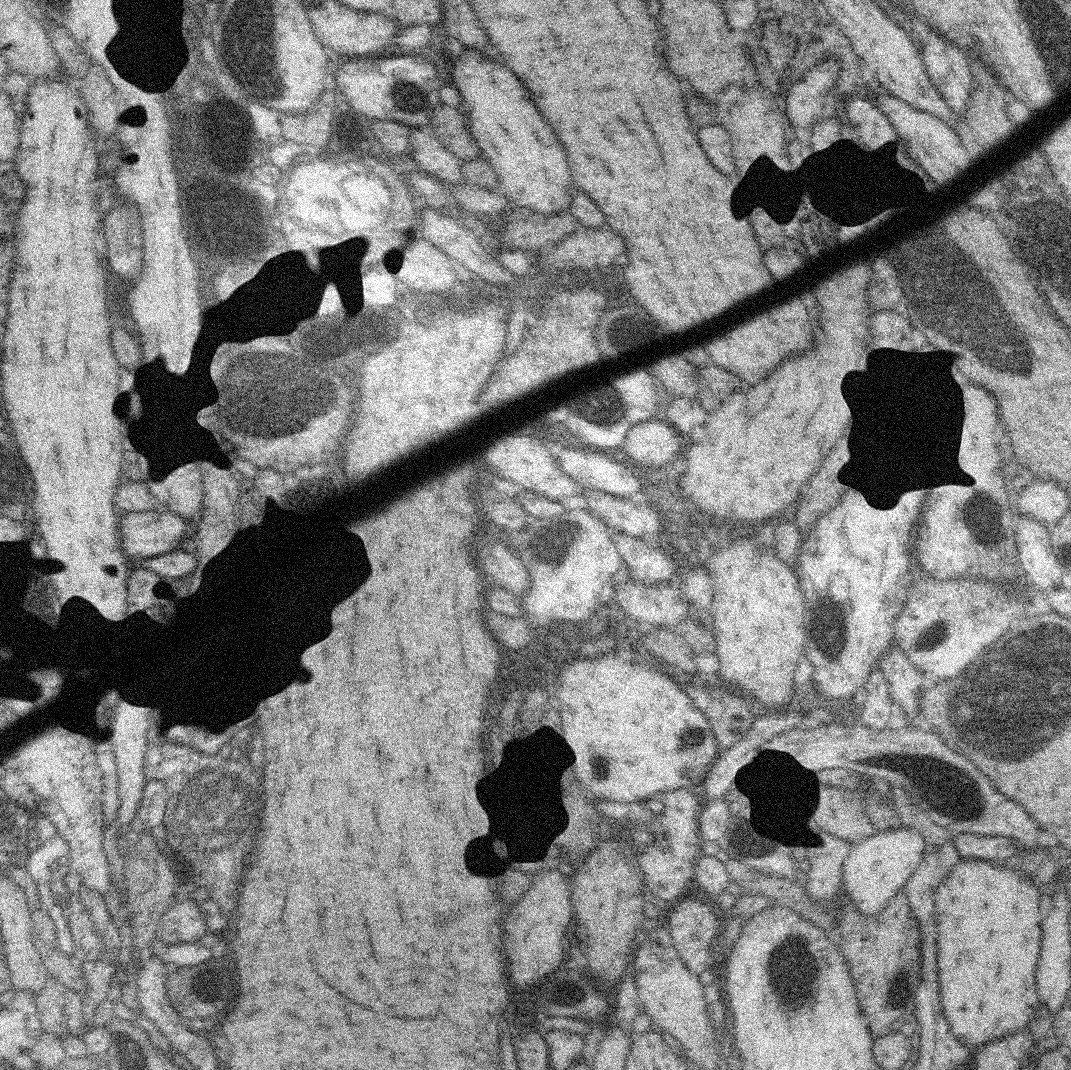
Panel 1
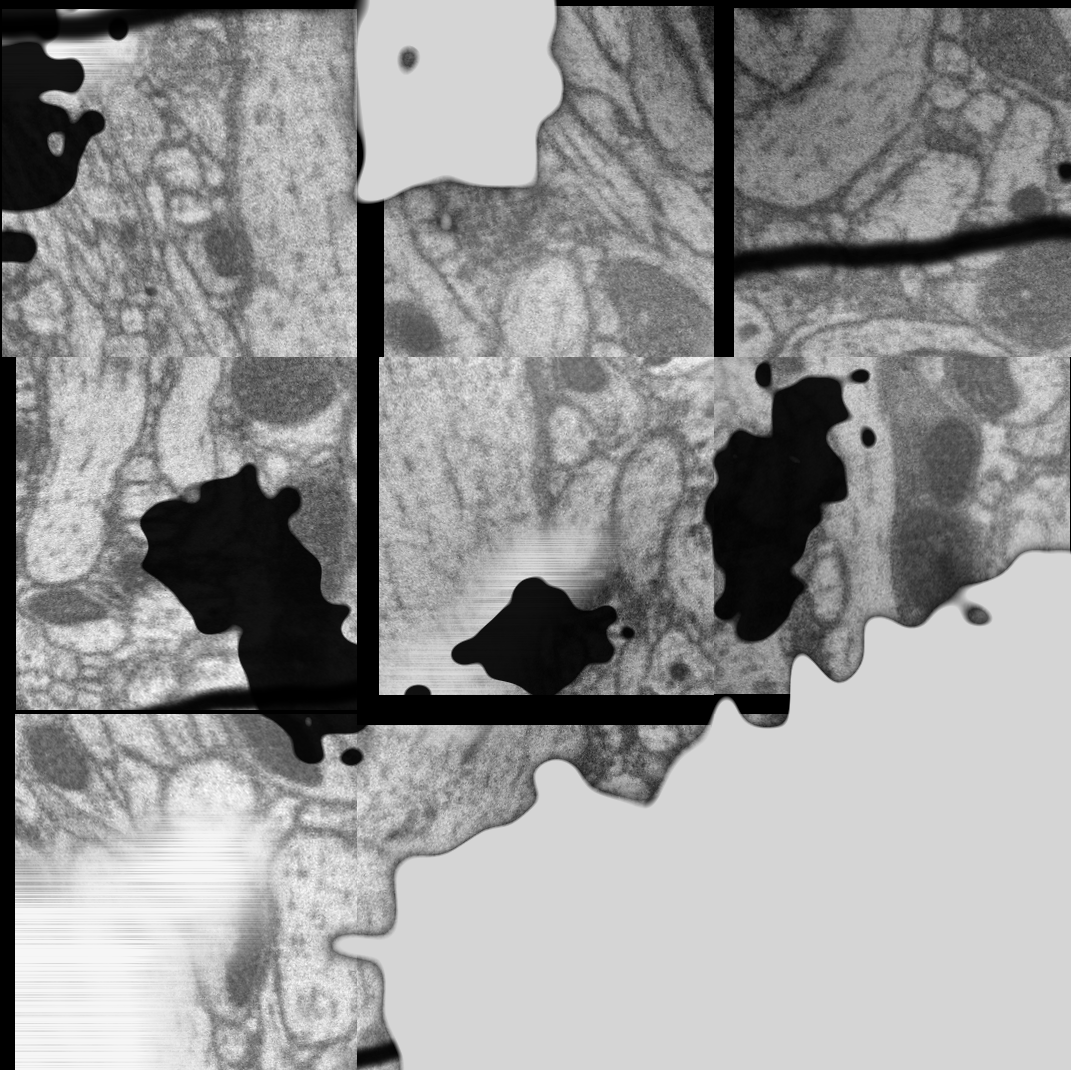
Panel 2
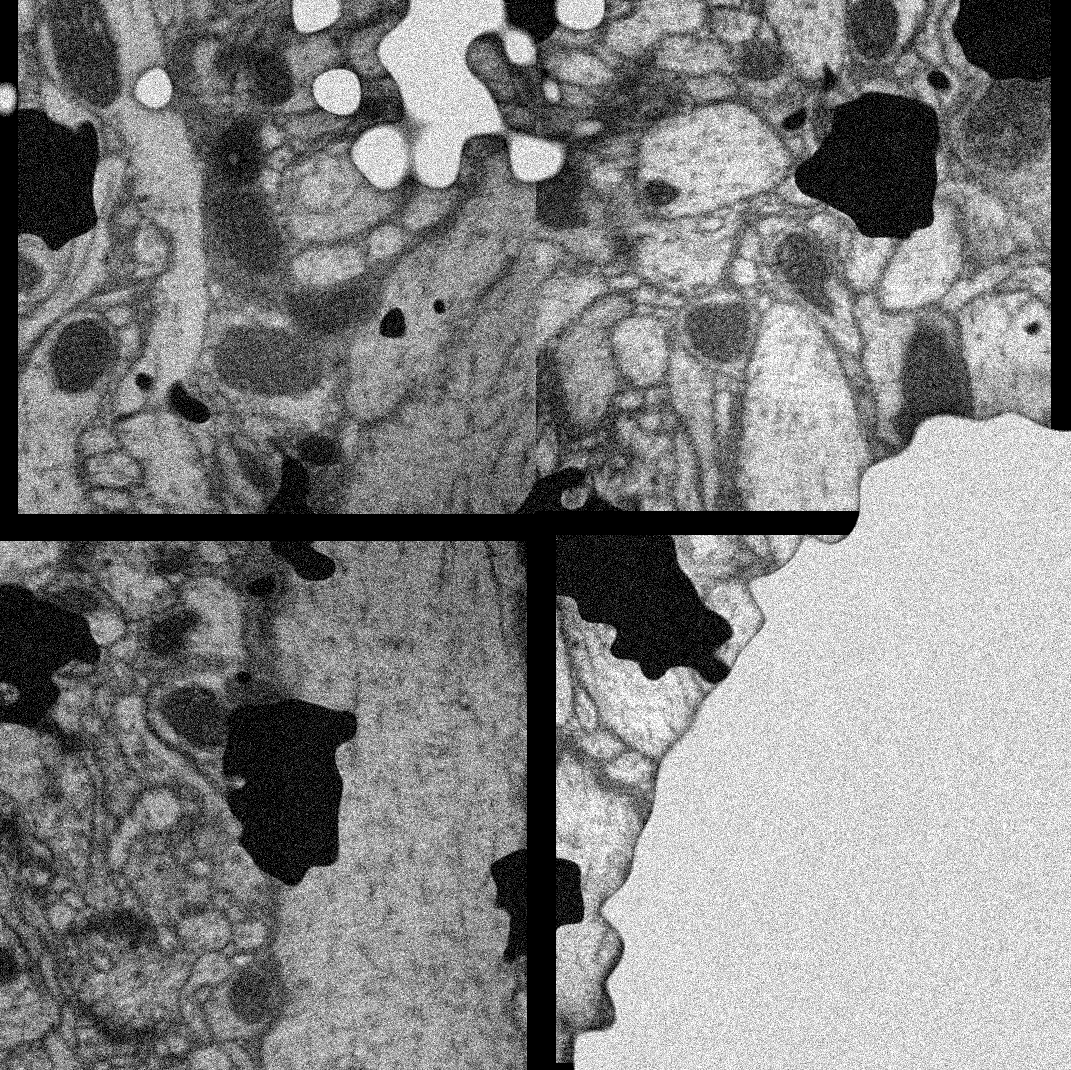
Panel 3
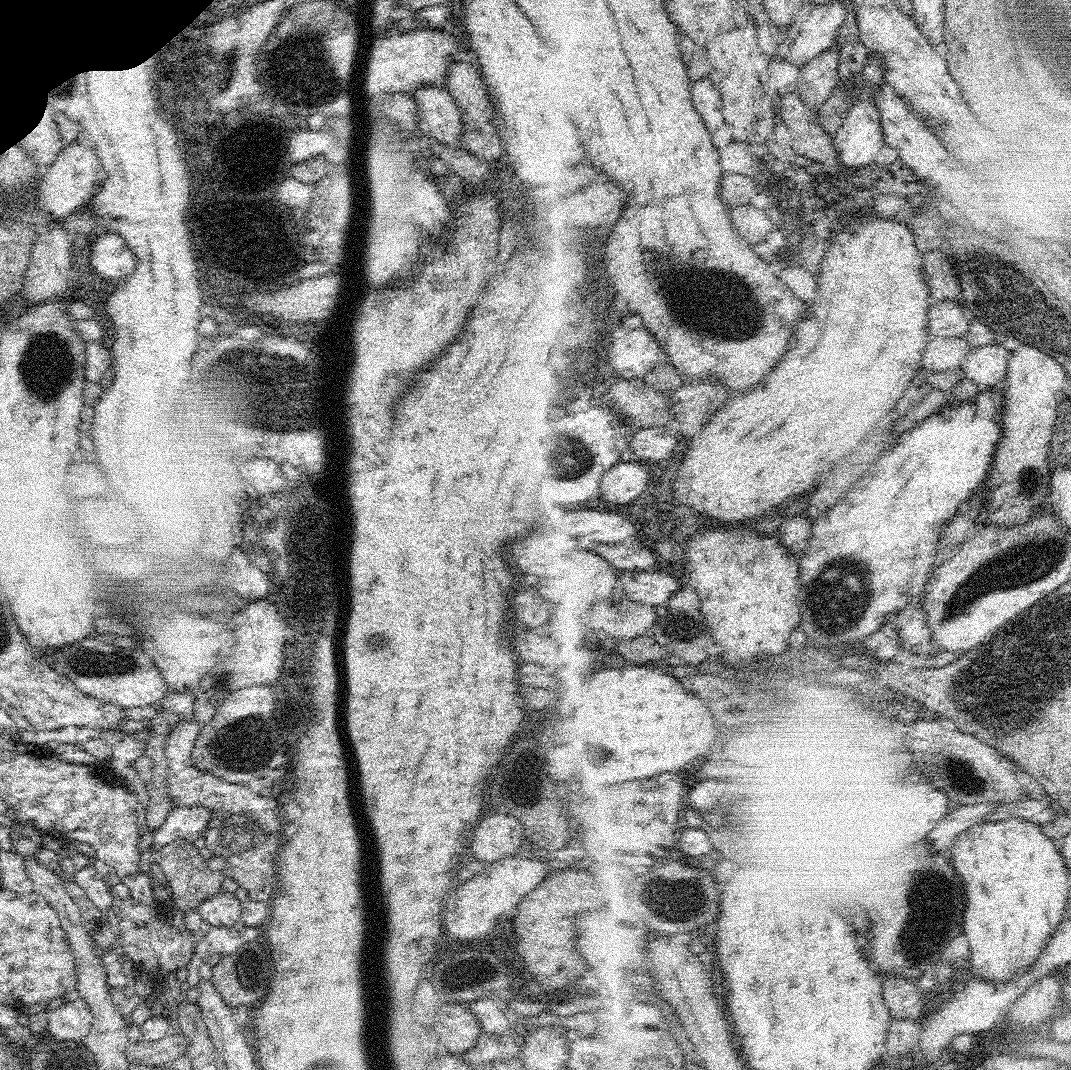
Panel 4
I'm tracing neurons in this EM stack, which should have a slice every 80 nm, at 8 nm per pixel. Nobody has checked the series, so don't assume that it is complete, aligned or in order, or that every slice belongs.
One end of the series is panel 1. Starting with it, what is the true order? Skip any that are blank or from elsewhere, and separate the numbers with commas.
1, 2, 4, 3

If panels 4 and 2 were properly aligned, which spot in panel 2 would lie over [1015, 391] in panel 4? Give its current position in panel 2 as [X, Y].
[1008, 129]

